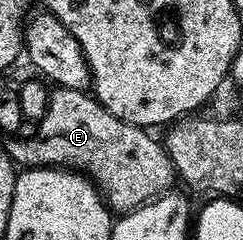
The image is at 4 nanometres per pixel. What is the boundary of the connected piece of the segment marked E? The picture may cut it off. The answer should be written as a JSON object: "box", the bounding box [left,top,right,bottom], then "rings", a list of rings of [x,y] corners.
{"box":[39,87,173,212],"rings":[[[56,87],[48,96],[48,111],[39,123],[43,127],[52,127],[52,167],[86,173],[113,212],[134,211],[157,195],[165,194],[173,186],[172,162],[163,142],[159,138],[155,139],[151,130],[114,117],[114,113],[110,113],[110,109],[103,107],[87,90]]]}

